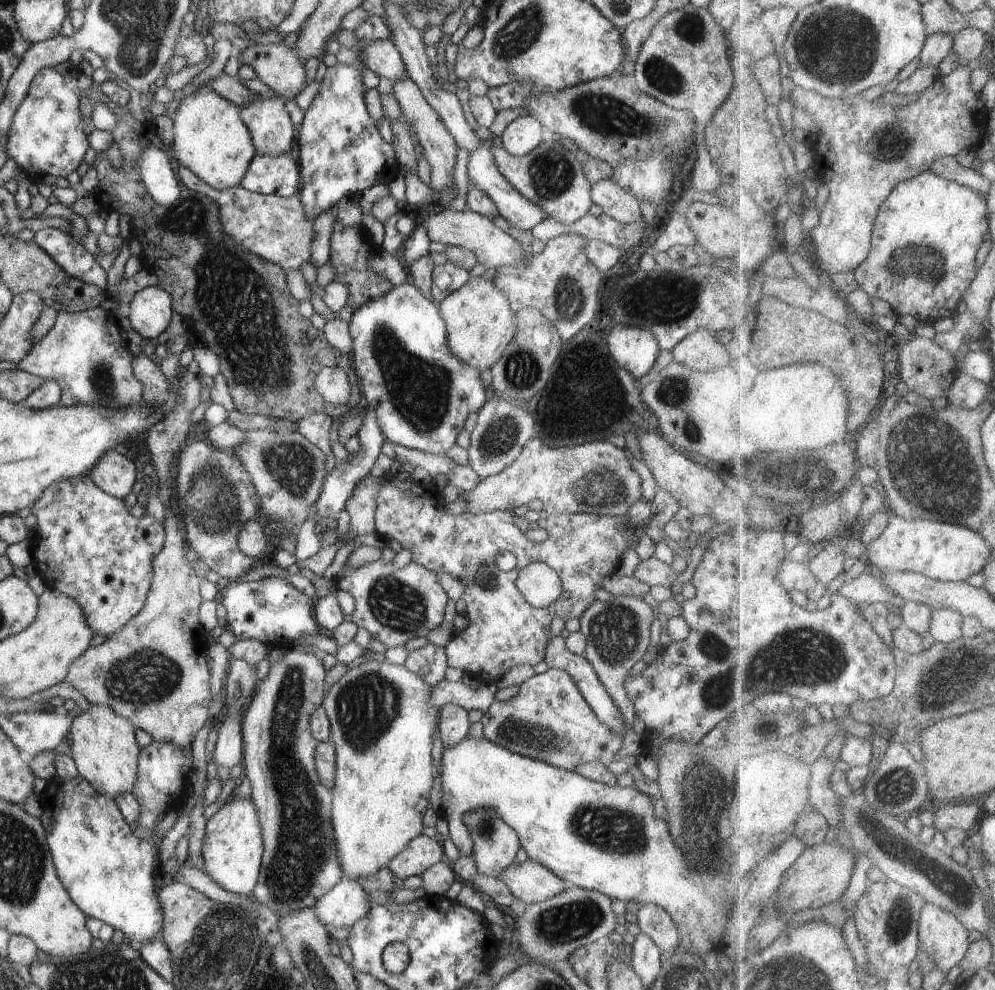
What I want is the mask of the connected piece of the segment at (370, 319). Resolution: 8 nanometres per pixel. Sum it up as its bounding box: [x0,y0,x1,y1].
[349,282,490,455]

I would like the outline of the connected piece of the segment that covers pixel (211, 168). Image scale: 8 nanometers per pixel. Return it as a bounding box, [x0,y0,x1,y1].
[172,87,256,189]

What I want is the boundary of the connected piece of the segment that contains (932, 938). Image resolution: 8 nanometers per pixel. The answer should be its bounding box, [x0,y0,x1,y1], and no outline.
[921,903,972,973]

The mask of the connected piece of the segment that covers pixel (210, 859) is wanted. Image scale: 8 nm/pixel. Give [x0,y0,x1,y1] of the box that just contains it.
[201,794,264,894]

